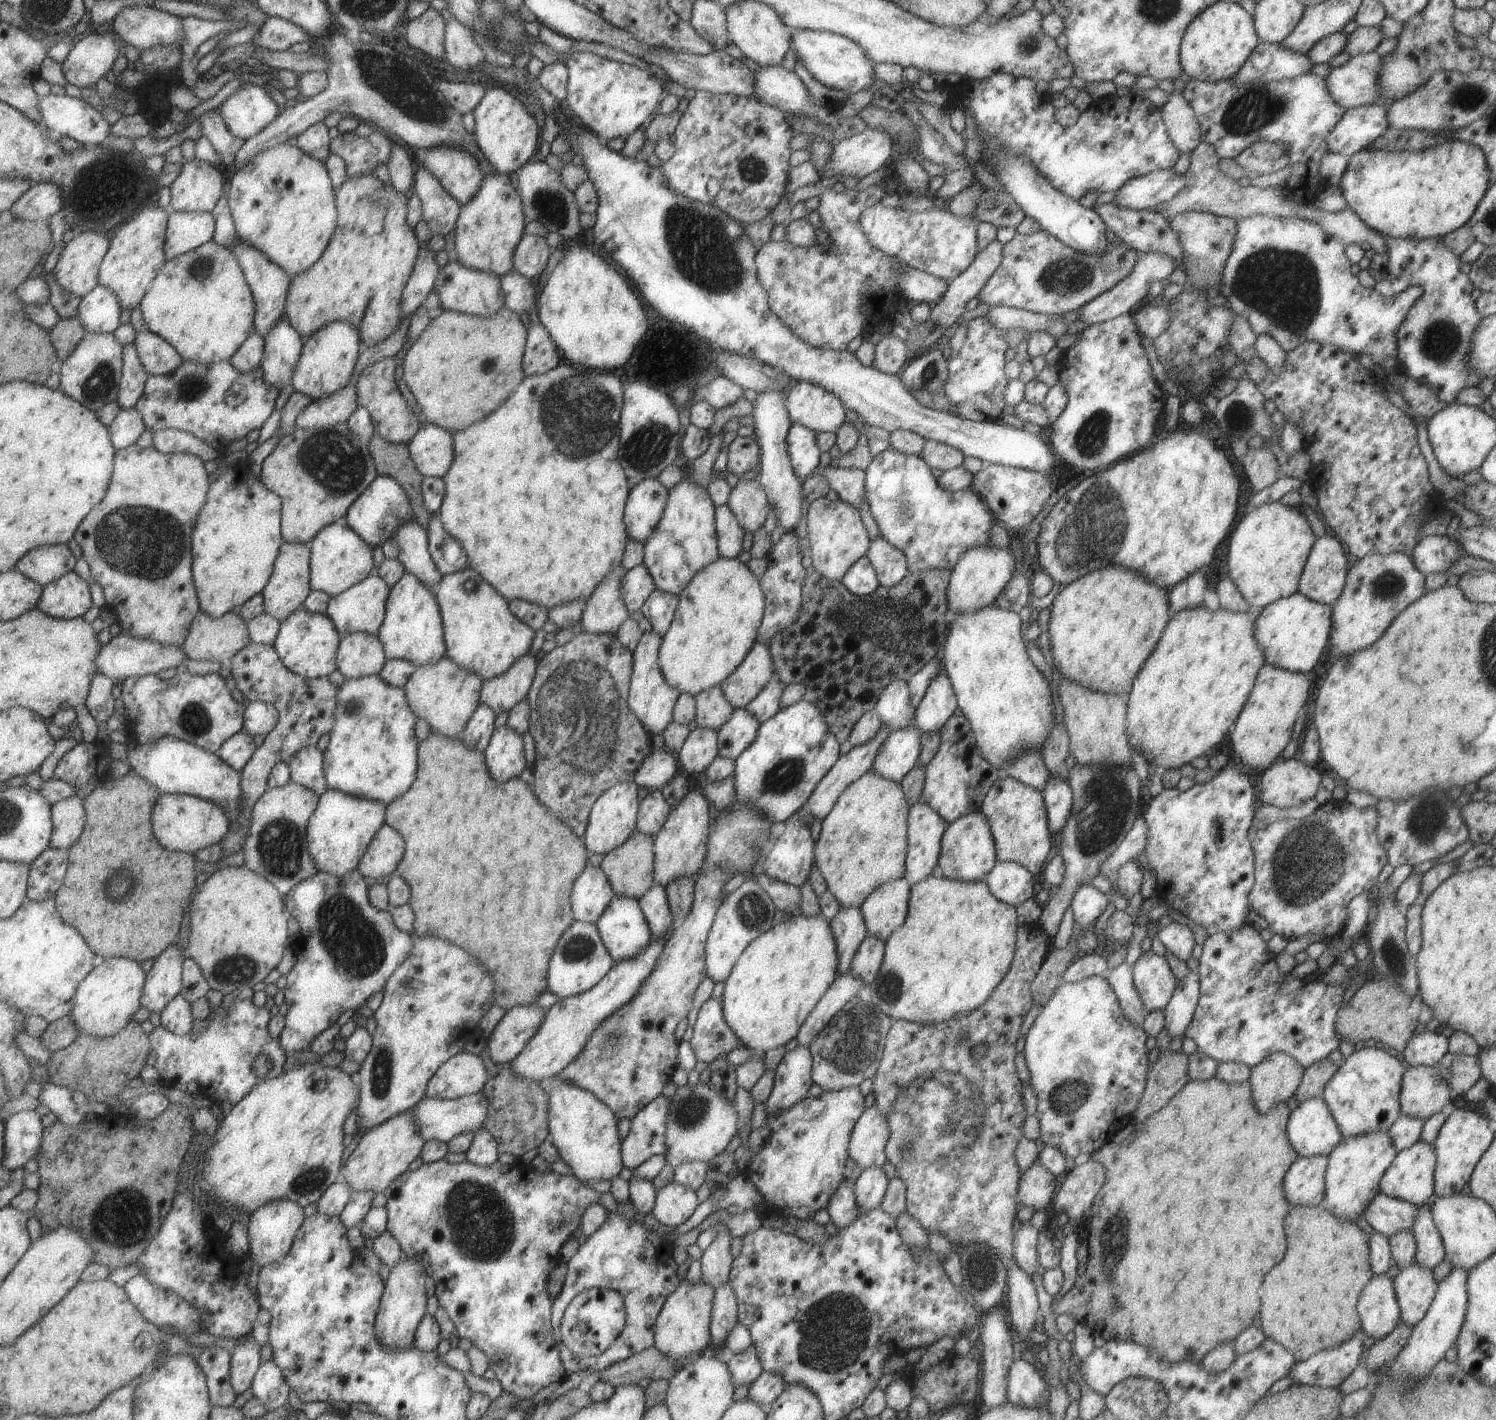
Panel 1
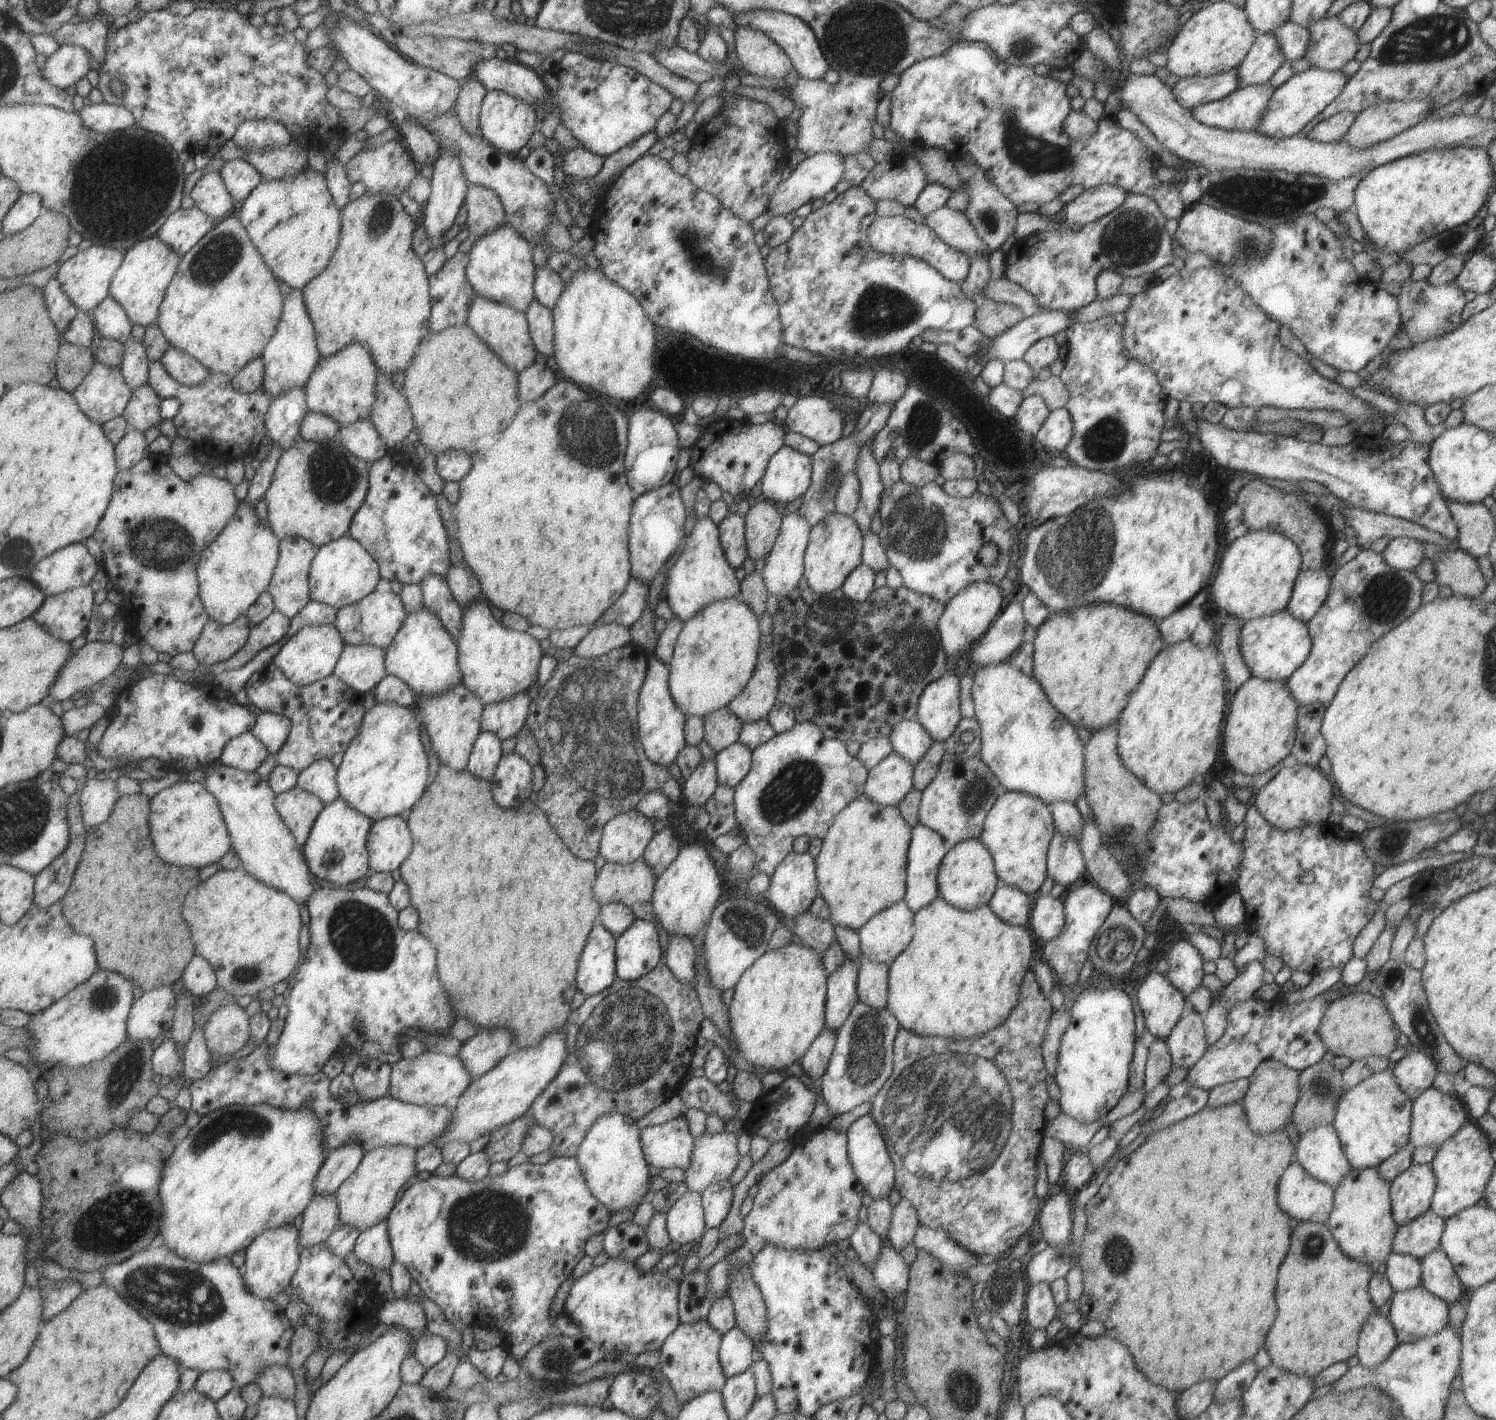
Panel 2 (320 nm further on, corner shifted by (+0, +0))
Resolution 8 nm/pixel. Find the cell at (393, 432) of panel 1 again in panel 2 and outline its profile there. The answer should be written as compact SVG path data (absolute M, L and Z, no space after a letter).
M378 372L374 392L376 399L373 401L369 420L389 450L402 449L399 445L401 440L414 427L405 395L393 388L391 379L381 372Z

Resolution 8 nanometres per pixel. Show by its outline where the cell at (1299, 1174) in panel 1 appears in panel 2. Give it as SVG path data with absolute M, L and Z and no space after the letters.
M1293 1160L1277 1184L1277 1204L1292 1219L1325 1225L1332 1209L1334 1190L1309 1176Z

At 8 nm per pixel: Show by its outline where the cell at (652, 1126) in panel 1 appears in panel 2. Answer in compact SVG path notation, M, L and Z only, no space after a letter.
M683 1114L662 1124L641 1128L639 1132L642 1151L649 1165L681 1170L690 1165L694 1136L691 1136Z

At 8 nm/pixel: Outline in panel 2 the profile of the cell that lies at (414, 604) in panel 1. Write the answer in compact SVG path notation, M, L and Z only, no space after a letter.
M422 604L415 612L406 613L401 628L398 628L392 643L385 648L385 672L387 675L393 675L402 680L416 695L441 695L462 682L457 653L454 640L443 630L437 617Z

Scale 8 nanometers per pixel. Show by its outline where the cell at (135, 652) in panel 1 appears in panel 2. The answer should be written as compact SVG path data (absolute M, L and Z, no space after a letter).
M88 641L63 665L50 697L61 701L71 698L73 692L96 690L99 683L122 668L124 652L121 645L112 641Z

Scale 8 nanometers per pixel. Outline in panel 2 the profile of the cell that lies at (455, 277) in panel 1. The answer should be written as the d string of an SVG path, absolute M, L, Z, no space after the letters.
M476 294L469 305L466 324L515 374L534 362L533 358L537 356L536 348L531 342L527 319L523 313Z

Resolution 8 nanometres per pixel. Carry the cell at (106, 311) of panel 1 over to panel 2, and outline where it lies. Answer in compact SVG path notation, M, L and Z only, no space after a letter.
M109 295L93 311L98 332L108 339L126 343L132 336L133 322L125 307Z

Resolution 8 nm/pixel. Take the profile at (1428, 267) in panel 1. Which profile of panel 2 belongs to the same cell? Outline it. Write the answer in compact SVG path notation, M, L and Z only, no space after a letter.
M1409 280L1400 284L1400 293L1396 296L1401 326L1412 344L1427 339L1439 338L1446 332L1454 331L1462 321L1462 308L1465 298L1460 288L1450 283L1447 285L1430 285L1426 280L1411 282Z

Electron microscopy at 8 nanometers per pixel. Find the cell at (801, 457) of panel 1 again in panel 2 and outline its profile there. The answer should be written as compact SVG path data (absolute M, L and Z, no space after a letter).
M787 445L778 448L760 478L763 498L779 507L801 497L810 483L811 461Z

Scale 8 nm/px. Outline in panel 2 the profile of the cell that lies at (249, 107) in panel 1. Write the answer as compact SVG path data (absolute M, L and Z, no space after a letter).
M273 119L246 120L239 127L234 141L244 151L281 148L292 142L288 129Z

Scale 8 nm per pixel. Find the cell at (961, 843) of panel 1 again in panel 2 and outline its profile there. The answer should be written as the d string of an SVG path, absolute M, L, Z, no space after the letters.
M965 839L950 847L939 863L936 881L938 896L962 911L986 905L1000 883L989 851L978 839Z

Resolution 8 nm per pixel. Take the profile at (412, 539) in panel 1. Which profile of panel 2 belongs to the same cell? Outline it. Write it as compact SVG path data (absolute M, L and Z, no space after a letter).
M425 575L419 586L422 592L423 606L437 617L441 623L443 630L451 636L456 643L462 629L462 612L463 609L458 605L458 602L452 597L451 591L448 589L448 584L440 577L435 575Z

